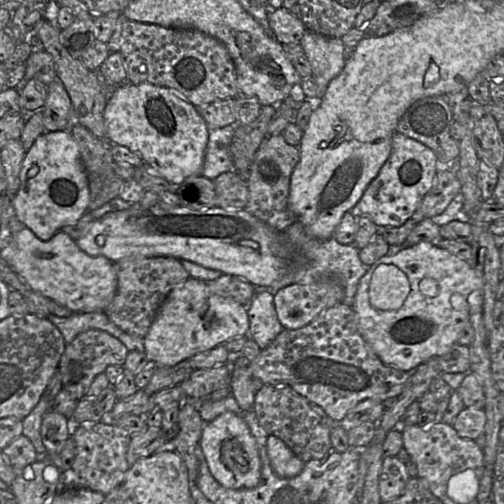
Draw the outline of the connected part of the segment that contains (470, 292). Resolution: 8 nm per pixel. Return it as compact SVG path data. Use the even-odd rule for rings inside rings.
M429 242L413 246L390 246L389 253L369 266L359 280L351 306L358 331L380 360L403 371L415 370L421 363L447 353L456 343L464 325L482 305L482 280L464 259Z

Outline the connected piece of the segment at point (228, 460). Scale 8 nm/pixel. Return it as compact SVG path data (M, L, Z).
M226 411L204 424L199 445L215 480L230 489L254 488L261 480L261 457L255 437L246 422L237 414Z

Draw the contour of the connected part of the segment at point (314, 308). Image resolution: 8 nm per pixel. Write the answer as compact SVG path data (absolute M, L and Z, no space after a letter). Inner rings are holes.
M325 278L310 284L287 285L275 292L273 304L283 328L295 330L342 302L343 297L341 283L335 278Z

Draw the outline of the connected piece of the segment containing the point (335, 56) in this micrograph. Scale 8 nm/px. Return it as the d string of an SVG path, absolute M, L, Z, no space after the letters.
M306 30L300 40L300 45L311 65L311 77L316 84L316 97L312 100L313 111L320 105L329 82L345 66L345 44L341 38L326 37Z

